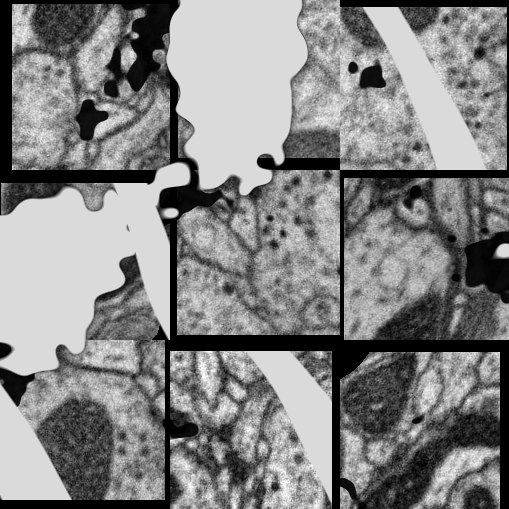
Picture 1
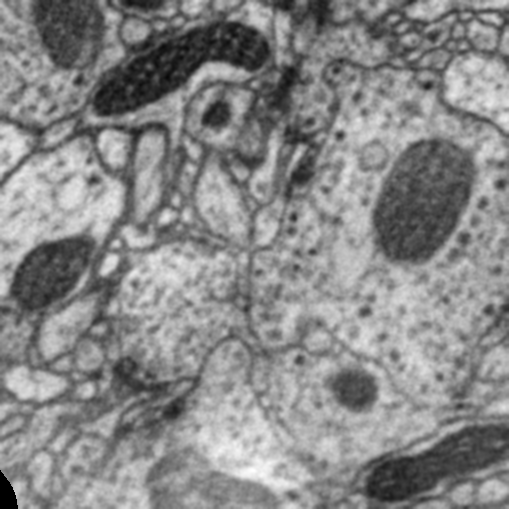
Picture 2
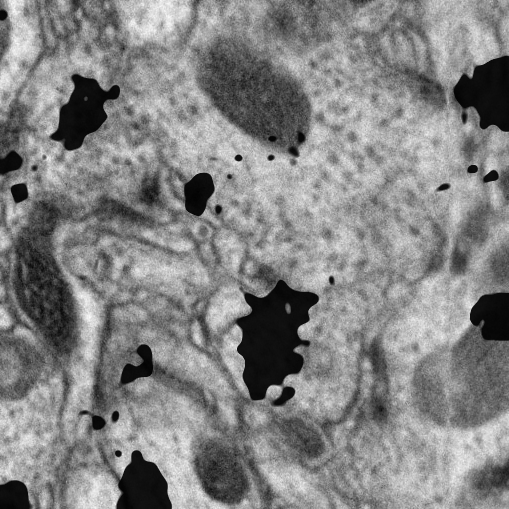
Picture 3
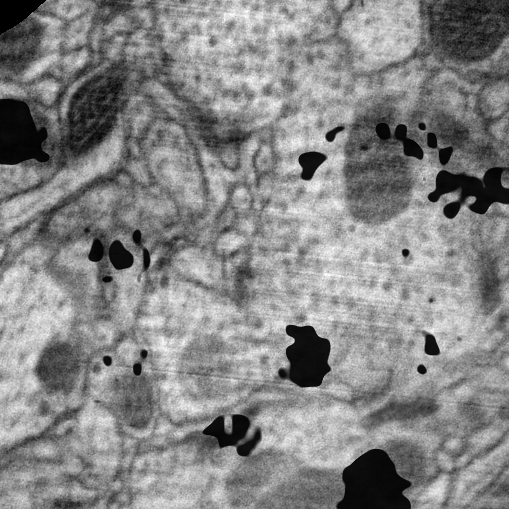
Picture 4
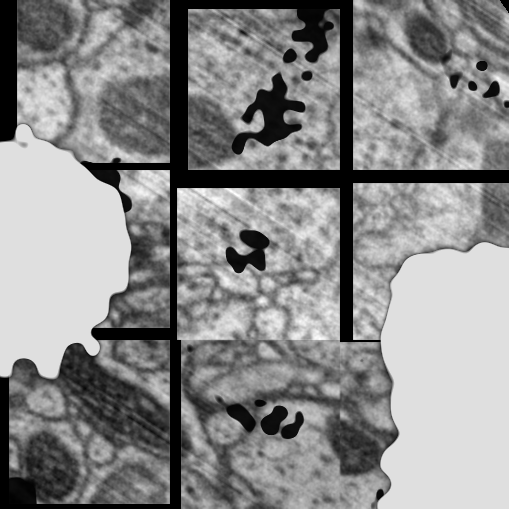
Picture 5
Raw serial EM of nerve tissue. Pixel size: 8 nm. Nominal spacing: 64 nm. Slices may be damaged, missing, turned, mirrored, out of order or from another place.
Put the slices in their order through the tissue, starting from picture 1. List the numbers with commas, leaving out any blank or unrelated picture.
1, 2, 5, 3, 4

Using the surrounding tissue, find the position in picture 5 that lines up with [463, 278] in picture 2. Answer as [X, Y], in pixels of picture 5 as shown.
[215, 62]

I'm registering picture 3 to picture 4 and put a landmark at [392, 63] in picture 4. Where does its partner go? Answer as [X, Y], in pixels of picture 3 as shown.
[187, 28]

